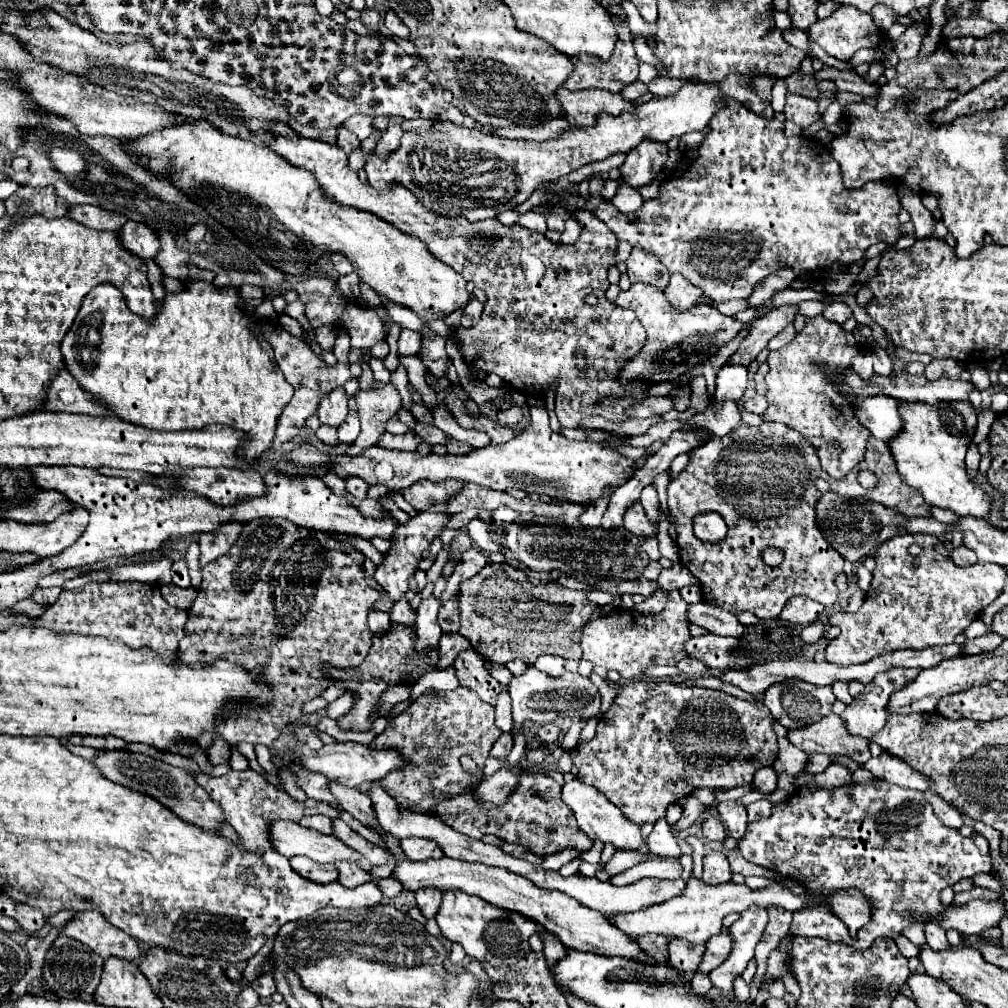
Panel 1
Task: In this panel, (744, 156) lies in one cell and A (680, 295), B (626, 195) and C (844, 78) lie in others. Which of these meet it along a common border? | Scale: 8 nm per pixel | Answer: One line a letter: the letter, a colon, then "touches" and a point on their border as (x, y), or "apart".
A: touches (689, 281)
B: touches (623, 211)
C: apart

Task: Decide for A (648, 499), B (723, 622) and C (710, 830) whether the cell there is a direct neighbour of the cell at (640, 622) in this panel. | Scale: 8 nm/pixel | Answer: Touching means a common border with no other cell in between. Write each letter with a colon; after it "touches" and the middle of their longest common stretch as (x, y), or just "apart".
A: apart
B: touches (686, 614)
C: apart

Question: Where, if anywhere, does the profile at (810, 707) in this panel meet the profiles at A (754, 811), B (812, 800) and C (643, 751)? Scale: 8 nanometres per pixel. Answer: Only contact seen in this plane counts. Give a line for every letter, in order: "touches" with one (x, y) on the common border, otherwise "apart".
A: apart
B: apart
C: touches (767, 708)

